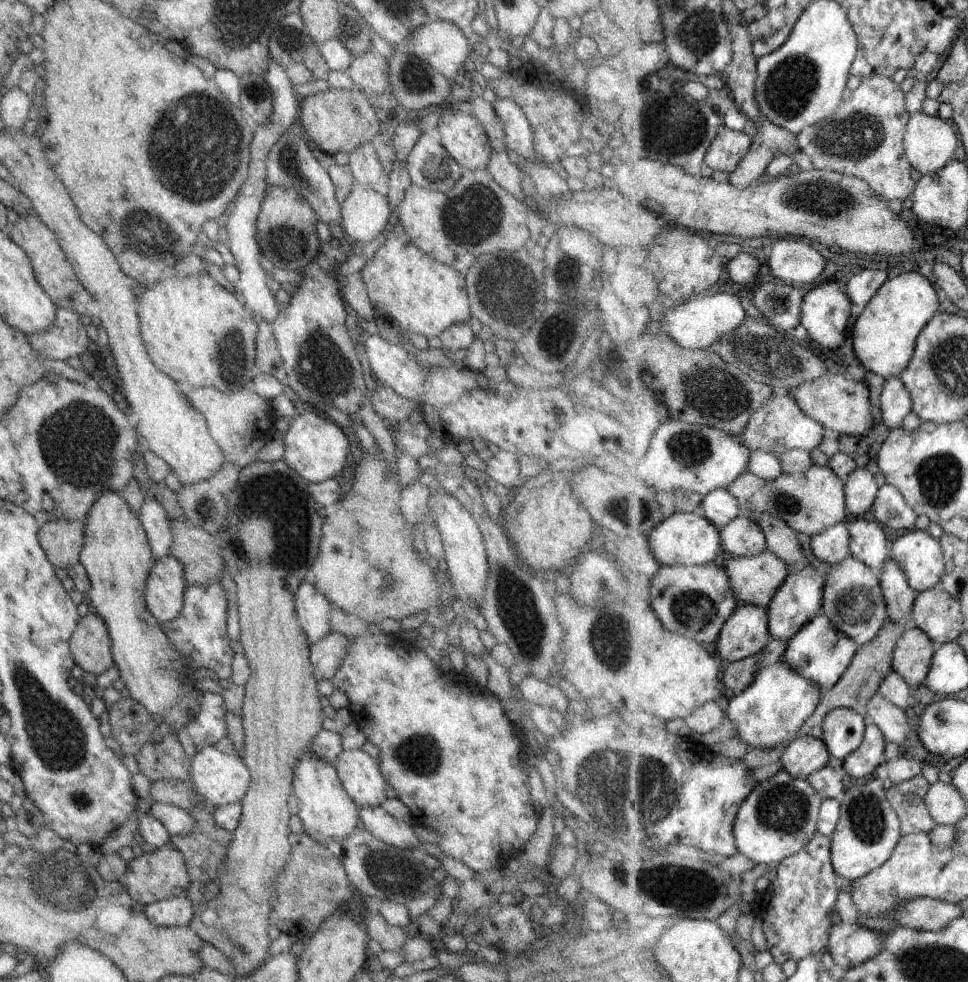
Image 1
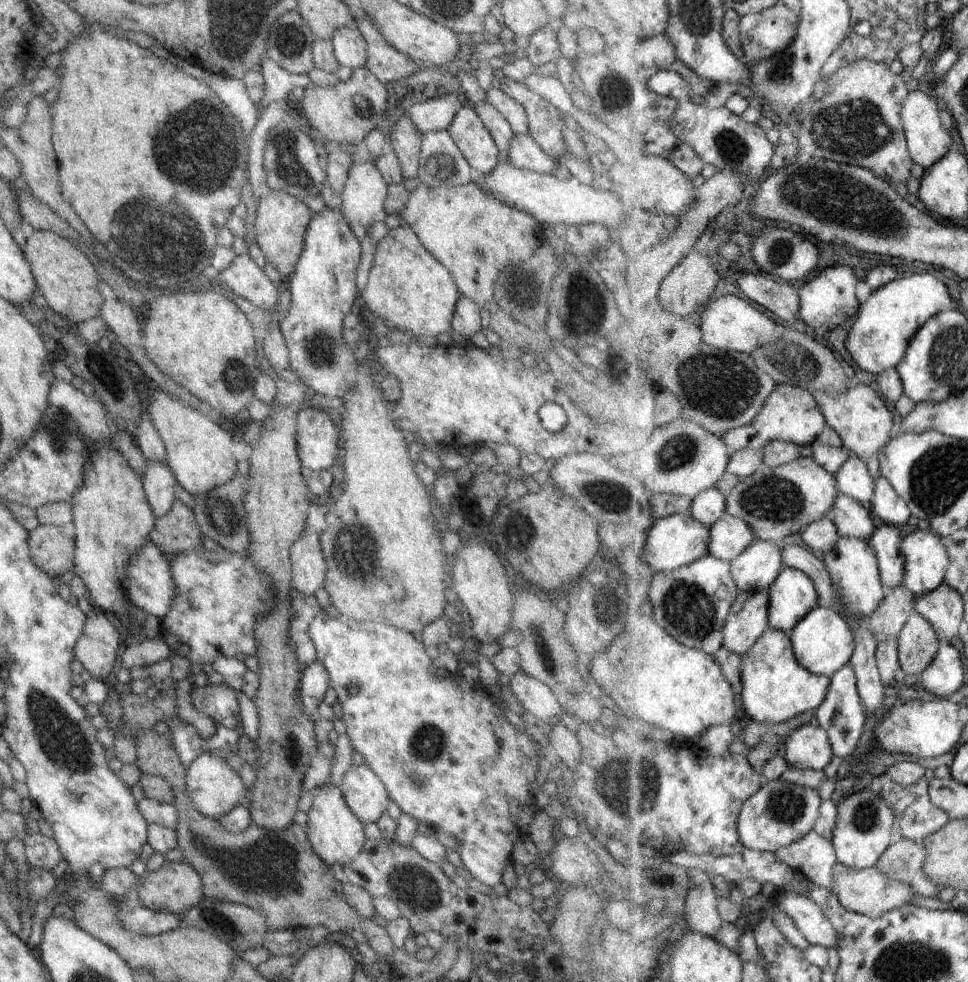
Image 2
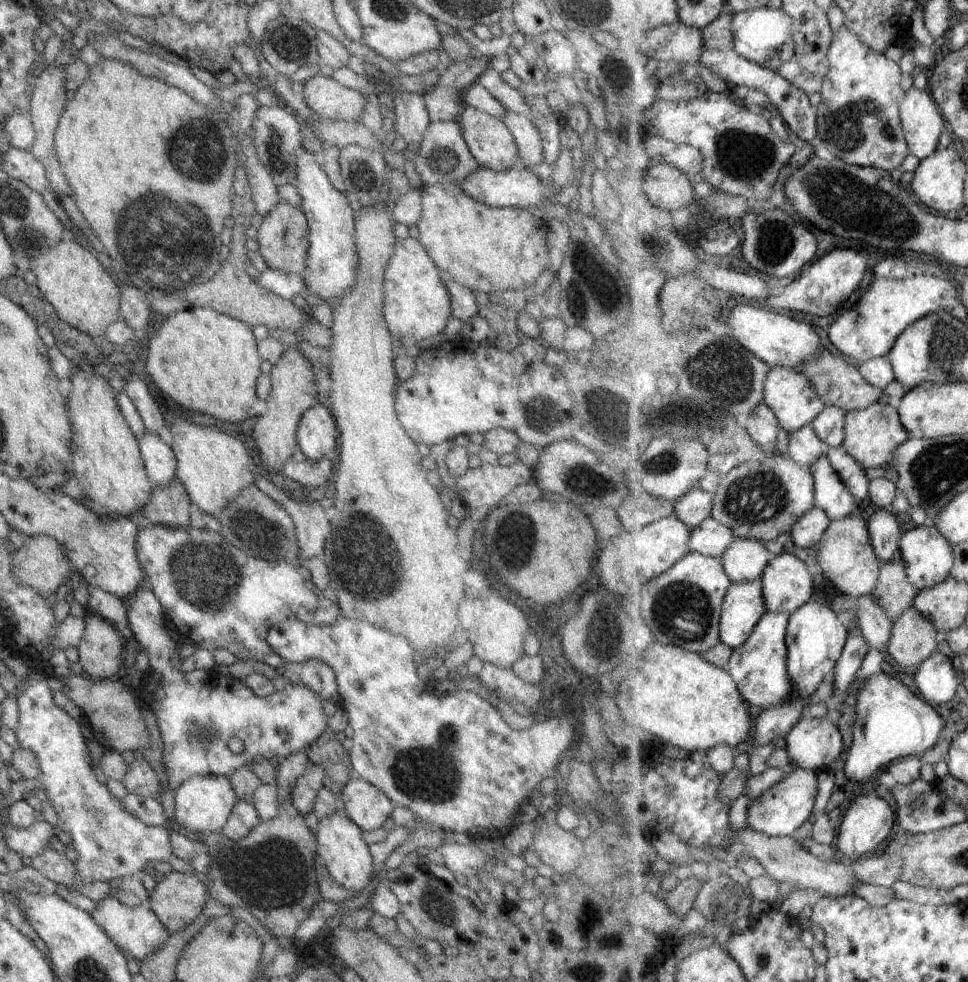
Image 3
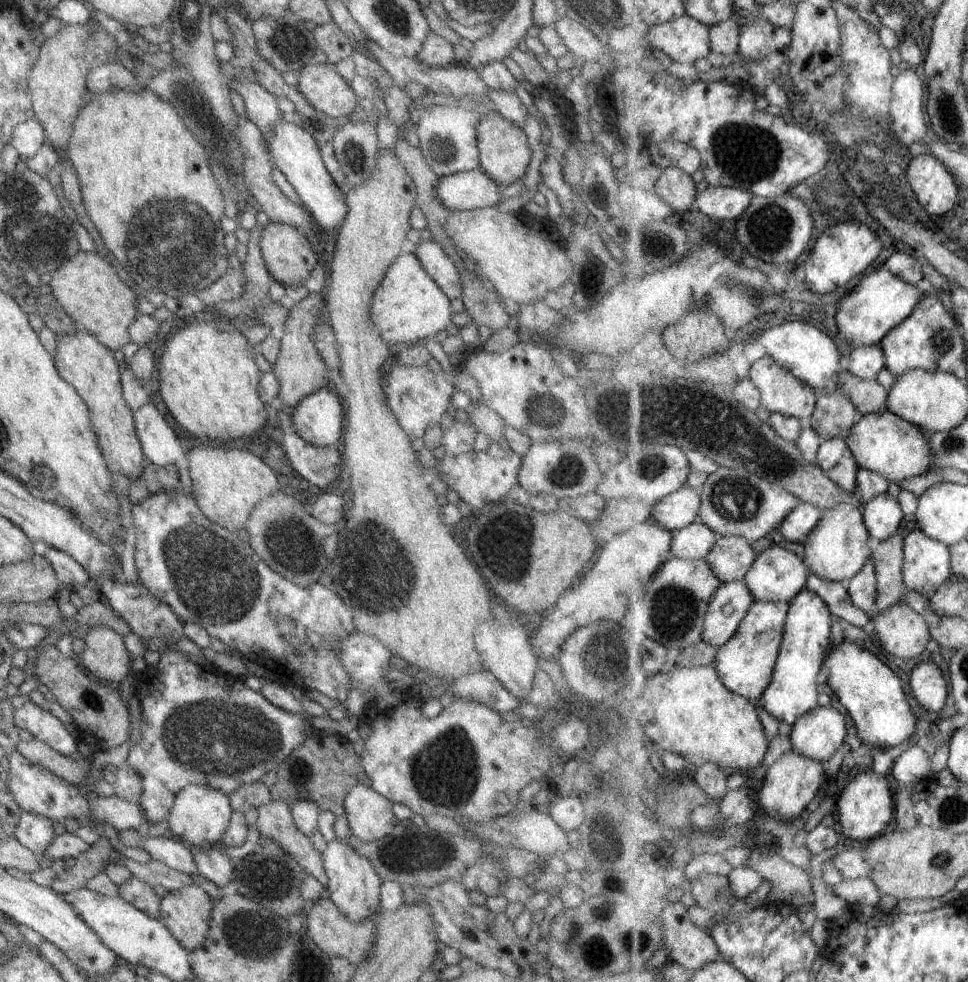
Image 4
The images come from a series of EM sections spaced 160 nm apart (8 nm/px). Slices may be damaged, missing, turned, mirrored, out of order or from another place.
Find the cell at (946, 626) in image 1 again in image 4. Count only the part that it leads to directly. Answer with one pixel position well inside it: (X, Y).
(960, 598)

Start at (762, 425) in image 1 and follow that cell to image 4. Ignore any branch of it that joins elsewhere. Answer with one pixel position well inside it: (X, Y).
(782, 392)

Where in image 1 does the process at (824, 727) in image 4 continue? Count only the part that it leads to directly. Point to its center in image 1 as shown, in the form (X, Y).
(804, 756)

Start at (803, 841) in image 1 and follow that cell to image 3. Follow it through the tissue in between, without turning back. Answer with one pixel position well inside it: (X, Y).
(790, 804)

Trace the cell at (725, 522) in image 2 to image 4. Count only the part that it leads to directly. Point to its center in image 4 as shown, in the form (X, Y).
(695, 542)

